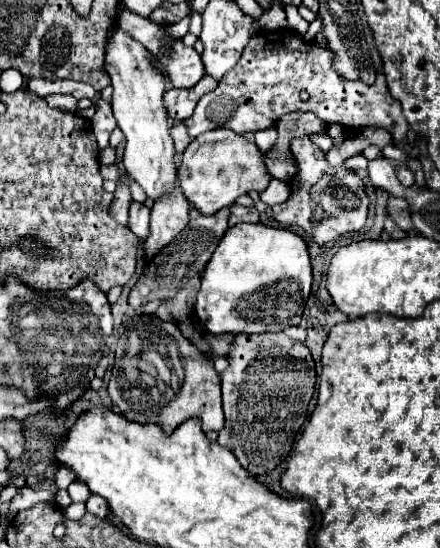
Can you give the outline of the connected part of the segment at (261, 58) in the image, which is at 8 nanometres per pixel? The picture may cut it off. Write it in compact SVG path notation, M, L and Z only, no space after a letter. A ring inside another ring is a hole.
M261 32L251 38L247 48L243 50L239 62L223 76L219 86L205 94L193 116L189 116L185 122L187 132L191 138L215 130L215 128L229 128L237 134L249 134L257 130L265 130L273 126L279 116L285 112L295 110L311 110L319 118L323 118L327 124L343 122L347 124L349 116L347 112L353 112L353 104L357 102L359 112L371 112L369 124L383 124L383 120L377 116L373 118L373 112L395 112L395 132L393 138L399 142L405 138L407 132L407 120L401 112L399 100L395 100L389 90L383 74L377 74L377 82L373 86L367 86L363 82L347 82L343 80L331 66L333 54L327 50L327 46L317 46L315 42L305 42L299 34L293 32ZM301 90L307 90L309 100L301 100Z

